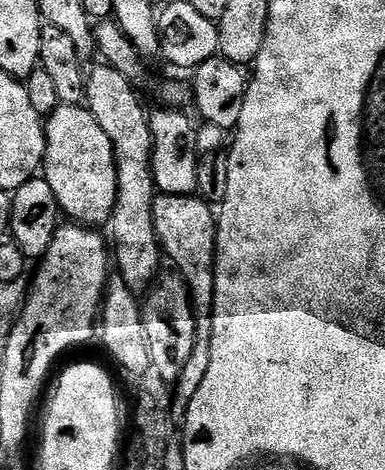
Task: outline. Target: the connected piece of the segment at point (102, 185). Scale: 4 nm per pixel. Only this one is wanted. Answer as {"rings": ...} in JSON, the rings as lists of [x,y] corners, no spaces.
{"rings":[[[59,104],[46,118],[46,154],[42,179],[50,182],[61,213],[81,226],[107,225],[118,194],[116,159],[106,130],[98,126],[94,114],[79,104]]]}

